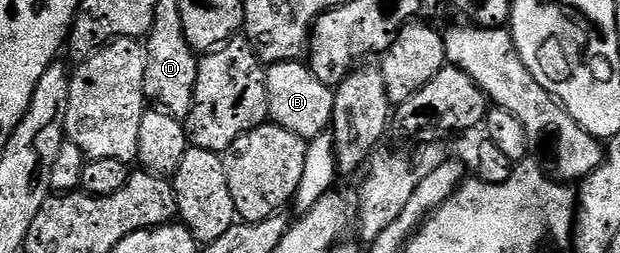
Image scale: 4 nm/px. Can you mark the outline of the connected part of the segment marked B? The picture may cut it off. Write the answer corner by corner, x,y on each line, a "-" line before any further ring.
285,61
267,69
269,119
297,134
304,141
314,140
331,127
334,119
334,88
324,84
303,61

